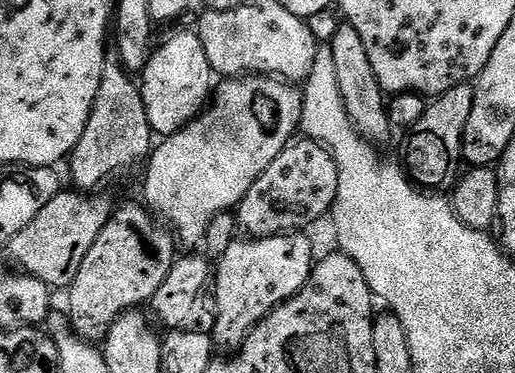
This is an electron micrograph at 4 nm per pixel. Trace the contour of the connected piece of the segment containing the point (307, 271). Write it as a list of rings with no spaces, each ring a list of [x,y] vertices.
[[[294,232],[270,238],[242,237],[234,240],[221,258],[215,262],[215,277],[211,282],[211,297],[216,302],[216,322],[214,324],[213,345],[218,351],[236,352],[247,340],[250,332],[269,314],[283,303],[291,300],[307,284],[315,265],[313,242],[308,233]]]

